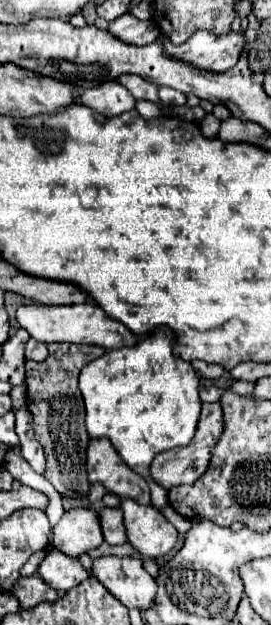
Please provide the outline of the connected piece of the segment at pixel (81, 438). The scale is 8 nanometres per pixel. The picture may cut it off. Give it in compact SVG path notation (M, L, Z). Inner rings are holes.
M48 344L50 356L44 362L26 360L28 410L34 416L34 434L46 454L46 480L62 496L86 496L90 482L86 478L88 432L84 426L84 400L78 390L82 366L96 360L106 350L94 344Z

